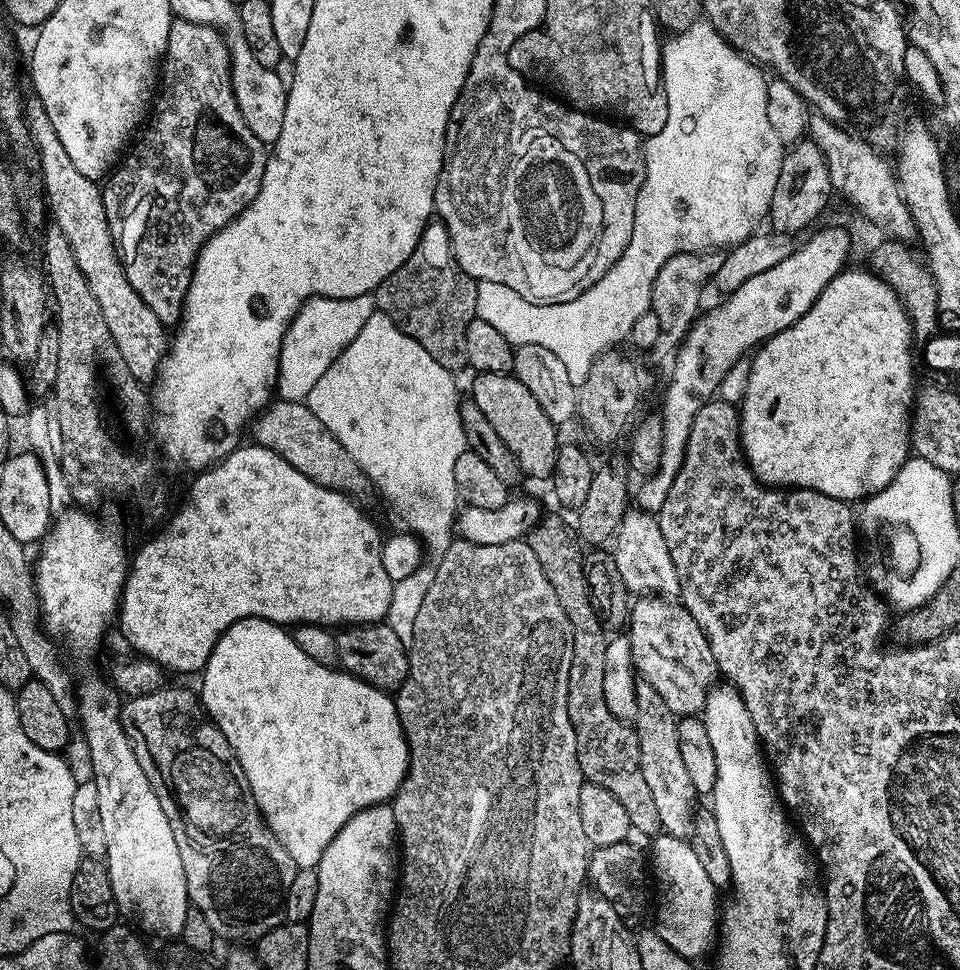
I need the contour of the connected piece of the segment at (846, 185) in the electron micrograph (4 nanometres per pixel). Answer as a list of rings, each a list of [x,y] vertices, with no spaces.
[[[816,114],[809,119],[810,138],[822,150],[832,187],[840,192],[869,220],[880,228],[885,228],[889,237],[905,242],[915,237],[916,224],[912,221],[910,210],[900,193],[900,182],[891,163],[883,155],[870,147],[859,134],[853,134],[847,127],[834,124],[822,115]]]

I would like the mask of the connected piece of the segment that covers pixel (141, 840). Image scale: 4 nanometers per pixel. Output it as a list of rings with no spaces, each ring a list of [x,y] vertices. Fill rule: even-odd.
[[[107,679],[88,680],[79,685],[78,721],[84,727],[84,740],[88,743],[88,760],[92,763],[90,776],[98,786],[98,810],[102,814],[102,831],[106,833],[110,886],[114,890],[119,915],[129,916],[141,933],[153,932],[156,936],[176,938],[181,935],[190,911],[186,874],[176,841],[177,829],[170,826],[170,818],[166,818],[166,810],[162,810],[162,802],[158,802],[158,794],[154,794],[154,786],[150,786],[150,778],[146,778],[146,770],[142,770],[130,738],[126,738],[126,730],[122,730],[121,707],[121,693]]]

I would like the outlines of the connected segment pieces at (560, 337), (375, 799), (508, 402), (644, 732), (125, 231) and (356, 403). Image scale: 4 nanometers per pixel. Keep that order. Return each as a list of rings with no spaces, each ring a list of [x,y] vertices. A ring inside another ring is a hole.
[[[628,244],[598,282],[585,288],[578,298],[561,304],[531,304],[522,294],[514,294],[510,286],[502,286],[502,282],[479,281],[477,317],[482,322],[490,322],[490,326],[514,346],[546,346],[546,350],[558,354],[562,366],[566,366],[566,374],[570,374],[570,382],[580,388],[596,357],[615,349],[619,340],[627,341],[634,322],[651,309],[654,286],[650,284],[654,284],[654,280],[644,280],[646,262],[642,258],[644,254],[638,254],[638,250]]]
[[[258,618],[234,622],[234,626],[227,628],[218,638],[218,642],[202,670],[203,676],[204,685],[198,688],[198,695],[204,705],[204,711],[220,727],[226,742],[230,742],[230,746],[246,774],[249,793],[254,798],[258,810],[263,814],[264,821],[268,823],[268,829],[272,831],[274,838],[278,838],[278,842],[282,842],[282,846],[290,854],[293,865],[297,869],[315,869],[326,846],[330,846],[334,834],[338,834],[338,830],[342,830],[342,826],[346,826],[346,822],[350,822],[350,818],[355,812],[361,812],[375,804],[391,801],[392,797],[396,795],[408,772],[408,743],[404,737],[402,722],[398,718],[395,699],[389,693],[370,686],[365,680],[360,680],[339,667],[327,668],[314,662],[314,658],[302,654],[302,650],[298,650],[292,633],[287,627]]]
[[[481,372],[472,384],[470,398],[486,414],[490,426],[501,436],[502,442],[510,446],[514,458],[518,458],[521,473],[525,477],[547,481],[554,470],[554,458],[558,447],[557,425],[546,418],[546,410],[538,406],[538,400],[515,375],[502,372]]]
[[[637,683],[636,698],[638,714],[634,727],[640,751],[640,773],[642,778],[646,778],[646,786],[650,786],[650,795],[658,809],[661,829],[665,833],[688,840],[692,835],[692,818],[698,807],[698,797],[678,747],[678,717],[672,713],[670,706],[666,706],[666,702],[662,702],[654,686]]]
[[[173,19],[162,61],[162,83],[150,123],[143,132],[135,141],[136,149],[134,144],[123,163],[107,177],[104,205],[130,286],[138,290],[138,298],[158,314],[165,326],[172,326],[179,321],[196,256],[214,233],[254,202],[268,161],[266,145],[250,134],[250,126],[238,110],[232,89],[232,57],[228,55],[228,43],[215,28]]]
[[[377,311],[370,314],[366,326],[362,326],[362,330],[358,330],[358,338],[354,338],[354,342],[350,342],[350,346],[346,346],[346,350],[342,350],[342,354],[332,363],[330,370],[326,370],[326,374],[322,374],[322,378],[318,378],[314,390],[310,390],[306,401],[308,408],[314,410],[318,422],[322,422],[326,426],[326,430],[330,430],[330,434],[334,434],[334,438],[338,438],[338,442],[342,442],[346,454],[350,454],[350,458],[354,458],[354,462],[358,462],[360,469],[368,476],[371,487],[377,488],[396,507],[397,514],[408,523],[405,524],[407,531],[415,534],[426,549],[427,559],[421,562],[418,570],[414,570],[414,574],[395,581],[390,594],[390,610],[386,617],[386,623],[390,626],[390,630],[394,630],[394,634],[398,634],[398,638],[402,638],[405,645],[408,645],[414,638],[414,618],[418,618],[418,609],[422,607],[422,602],[426,598],[427,592],[430,591],[430,582],[434,582],[436,567],[440,565],[439,556],[446,554],[446,550],[452,545],[454,539],[454,517],[458,511],[454,466],[457,464],[458,458],[462,458],[462,454],[469,451],[469,446],[466,442],[466,434],[462,430],[462,418],[460,417],[462,393],[456,389],[456,380],[452,376],[455,375],[449,369],[438,366],[438,362],[434,362],[434,358],[430,358],[430,354],[426,354],[426,350],[422,350],[422,346],[418,346],[418,342],[414,342],[414,338],[406,335],[389,316]]]

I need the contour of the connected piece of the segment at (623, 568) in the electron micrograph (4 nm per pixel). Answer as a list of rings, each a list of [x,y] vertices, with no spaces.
[[[628,510],[617,526],[610,551],[614,562],[618,562],[622,582],[626,582],[629,593],[655,594],[665,598],[679,593],[680,579],[670,558],[670,550],[666,550],[666,538],[662,538],[659,519],[653,513]]]

